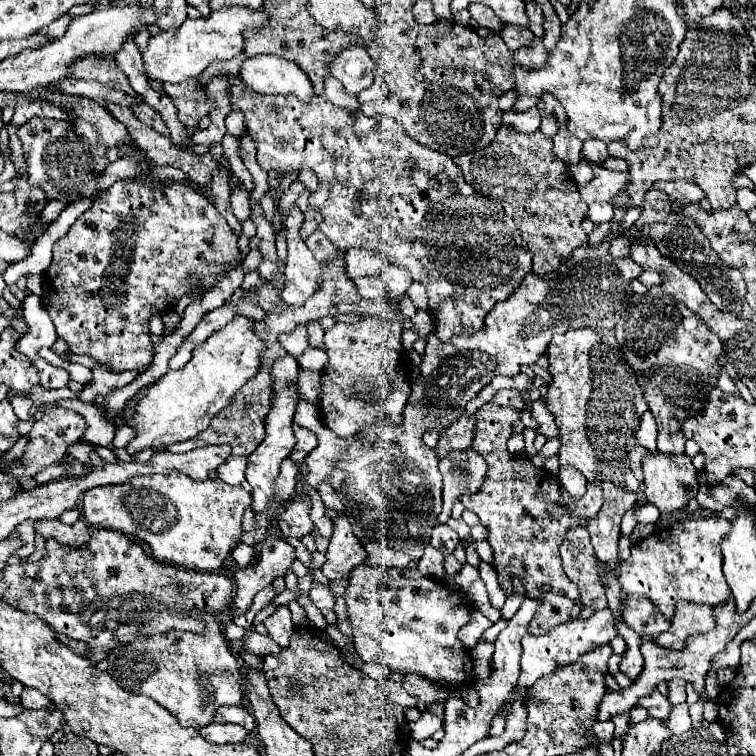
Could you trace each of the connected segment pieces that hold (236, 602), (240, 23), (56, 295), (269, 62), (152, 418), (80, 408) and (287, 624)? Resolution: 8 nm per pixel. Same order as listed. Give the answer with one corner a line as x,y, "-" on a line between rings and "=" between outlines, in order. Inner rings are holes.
264,538
260,542
260,560
256,568
240,568
234,574
238,592
232,600
232,614
242,614
250,608
258,590
272,584
276,576
284,576
296,560
296,550
280,538
=
226,6
220,12
210,12
208,18
188,18
176,32
168,30
150,38
144,52
144,72
158,82
172,84
180,84
188,78
198,78
210,62
230,60
244,50
242,32
258,34
264,26
268,26
268,12
264,12
264,8
244,10
240,6
=
146,174
134,176
134,178
124,178
114,182
110,188
102,190
92,206
72,224
72,228
54,244
54,258
50,262
50,266
46,268
46,272
42,274
42,306
48,310
50,320
56,326
56,334
58,338
62,338
68,344
68,350
72,354
86,354
90,358
94,358
98,364
108,366
110,372
142,372
150,362
152,362
152,340
150,340
150,330
148,330
148,322
152,318
152,314
166,314
168,310
172,310
180,298
188,296
190,292
202,296
208,290
212,290
220,280
226,278
228,266
234,266
238,262
238,246
236,246
236,236
232,232
232,228
226,224
226,220
218,214
218,210
214,208
214,204
198,194
192,186
182,184
182,182
168,182
168,184
158,184
152,186
152,182
148,180
-
190,278
196,278
196,284
190,284
=
262,54
242,62
240,78
244,84
260,94
292,94
304,102
312,98
310,78
290,60
=
238,314
228,326
214,332
202,346
192,352
190,362
180,370
168,370
158,384
138,402
134,418
128,422
136,428
136,438
126,446
130,454
144,448
158,448
190,440
208,428
210,420
232,402
232,396
260,370
264,342
252,330
254,320
=
58,400
56,404
60,408
76,410
76,412
80,412
86,418
88,430
86,430
86,436
82,438
84,442
98,444
98,446
112,446
112,438
114,438
116,426
114,426
112,420
108,420
104,416
104,412
100,408
96,408
94,404
80,402
80,400
=
280,606
272,616
268,616
264,620
264,626
268,630
268,634
282,646
286,648
290,642
290,636
294,632
294,624
290,618
290,610
286,606

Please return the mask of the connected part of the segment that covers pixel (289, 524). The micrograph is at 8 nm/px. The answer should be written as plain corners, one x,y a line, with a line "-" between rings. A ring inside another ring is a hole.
300,494
294,500
288,502
288,506
280,512
278,516
278,528
286,538
302,538
312,530
312,520
310,520
310,496

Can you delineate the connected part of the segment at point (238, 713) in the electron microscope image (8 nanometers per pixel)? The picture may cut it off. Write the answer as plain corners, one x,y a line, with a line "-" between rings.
222,706
222,708
218,708
216,714
214,714
214,722
220,722
220,724
240,724
248,732
254,730
252,714
246,708
238,708
238,706

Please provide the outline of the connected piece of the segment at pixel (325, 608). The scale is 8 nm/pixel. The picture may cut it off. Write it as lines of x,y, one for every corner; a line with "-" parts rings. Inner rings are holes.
312,582
312,588
310,588
310,598
314,602
314,606
324,614
326,622
328,624
336,624
336,612
334,612
334,596
330,594
330,590
324,586
324,584
318,584
318,582

